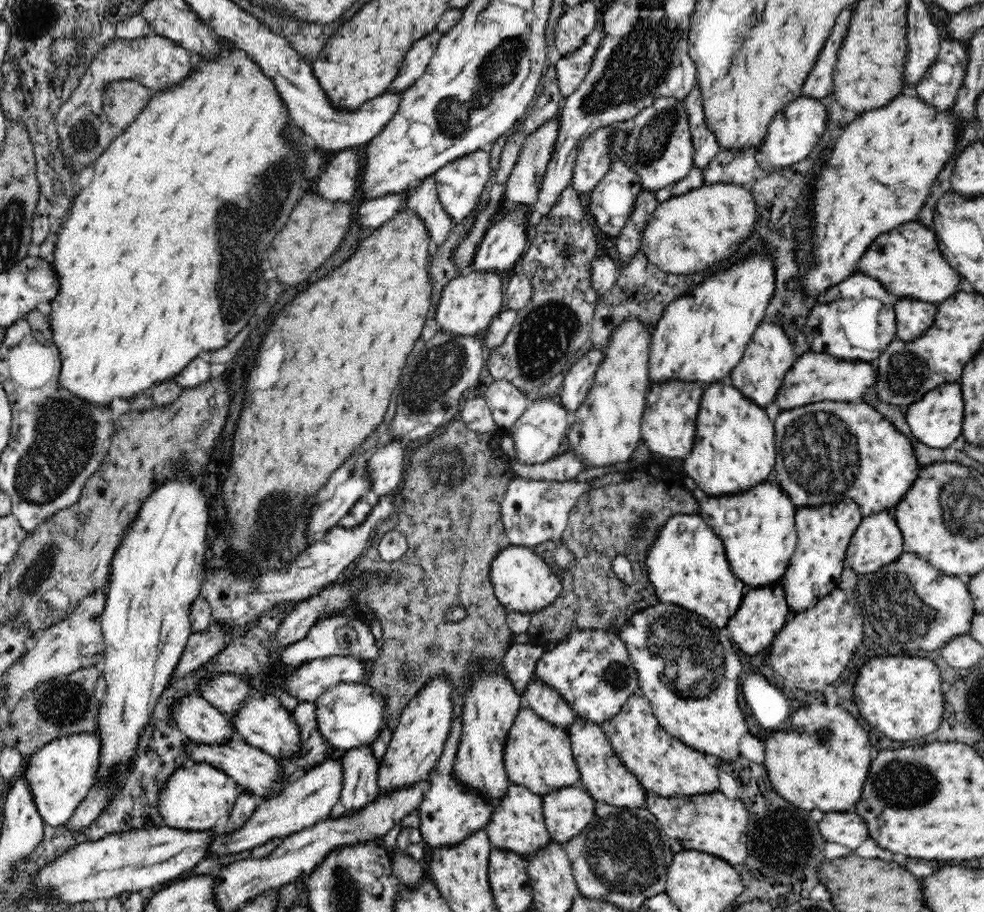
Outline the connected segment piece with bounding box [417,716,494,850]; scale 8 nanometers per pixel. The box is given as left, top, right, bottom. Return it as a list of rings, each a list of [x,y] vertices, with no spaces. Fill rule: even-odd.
[[[462,716],[453,717],[444,752],[428,781],[428,789],[425,791],[422,804],[417,813],[420,818],[420,832],[424,844],[428,850],[432,848],[446,848],[456,846],[474,832],[486,828],[490,822],[494,803],[475,794],[469,788],[462,786],[454,777],[454,759],[456,745],[460,742],[462,734]]]

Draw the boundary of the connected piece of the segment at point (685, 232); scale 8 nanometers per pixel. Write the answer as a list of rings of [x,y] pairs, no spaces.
[[[703,185],[658,204],[650,223],[642,230],[640,250],[648,261],[666,273],[694,274],[716,262],[728,260],[730,248],[736,250],[746,238],[750,238],[756,218],[756,204],[749,186]]]

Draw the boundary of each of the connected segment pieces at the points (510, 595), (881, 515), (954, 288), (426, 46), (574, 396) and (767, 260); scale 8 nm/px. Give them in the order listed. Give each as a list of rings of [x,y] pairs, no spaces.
[[[508,546],[490,564],[490,580],[498,602],[507,609],[509,615],[534,614],[553,604],[562,590],[558,575],[530,547]]]
[[[889,511],[876,512],[863,517],[849,542],[845,564],[857,573],[867,575],[878,572],[880,568],[898,560],[904,550],[902,531],[898,528],[894,516]]]
[[[917,220],[878,236],[878,240],[874,240],[874,244],[870,244],[866,254],[858,260],[856,272],[874,276],[890,296],[899,299],[915,298],[937,305],[959,291],[961,278],[960,272],[941,253],[934,229]]]
[[[434,29],[425,37],[414,42],[410,50],[405,54],[402,68],[398,72],[398,76],[392,80],[388,91],[402,94],[407,88],[410,88],[420,76],[426,72],[426,68],[438,48],[439,40],[444,33]]]
[[[602,348],[590,350],[584,356],[576,358],[575,363],[563,378],[562,388],[559,389],[557,398],[570,417],[584,404],[585,397],[592,388],[596,369],[602,359]]]
[[[758,254],[710,275],[698,288],[691,289],[687,296],[670,302],[651,333],[651,384],[681,380],[704,386],[730,376],[741,361],[754,331],[764,322],[766,307],[774,296],[774,289],[772,258],[768,254]]]

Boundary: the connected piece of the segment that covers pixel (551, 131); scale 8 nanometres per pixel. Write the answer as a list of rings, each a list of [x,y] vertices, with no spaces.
[[[560,118],[548,120],[544,126],[540,126],[536,132],[530,134],[530,136],[522,142],[523,148],[519,154],[517,164],[506,182],[506,190],[504,190],[503,199],[501,200],[502,208],[498,210],[496,218],[492,220],[492,225],[504,219],[513,209],[516,210],[516,206],[520,206],[520,204],[527,204],[527,206],[532,206],[534,208],[534,204],[536,204],[536,200],[538,200],[538,194],[541,192],[541,185],[548,164],[550,164],[550,158],[552,158],[554,148],[556,148],[555,144],[560,121]]]

